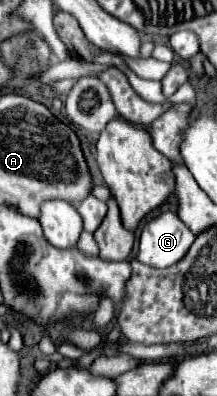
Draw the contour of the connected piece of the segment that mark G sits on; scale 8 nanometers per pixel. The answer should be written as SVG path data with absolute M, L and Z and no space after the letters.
M164 212L144 226L136 258L152 268L174 266L188 254L194 238L176 214Z

